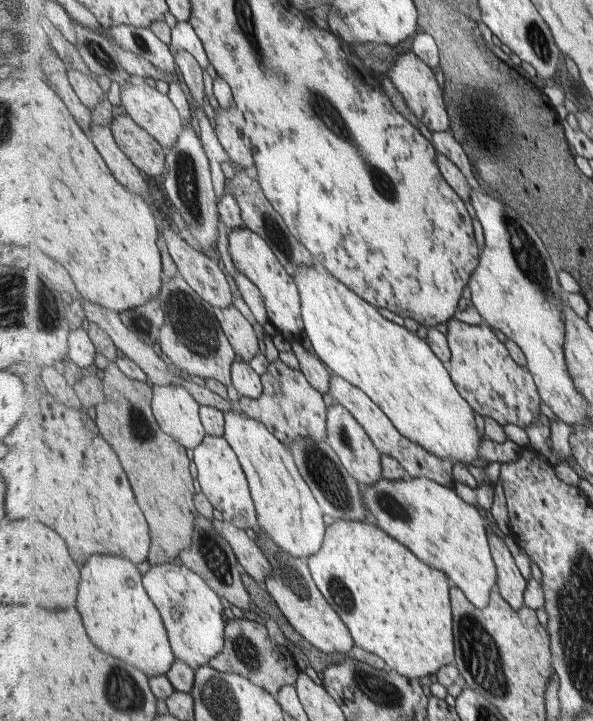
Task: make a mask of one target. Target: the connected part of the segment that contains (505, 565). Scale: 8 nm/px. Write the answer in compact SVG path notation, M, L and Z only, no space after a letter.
M488 525L490 548L494 554L494 560L498 567L498 592L507 600L507 604L515 610L521 610L525 604L525 590L527 580L523 578L519 566L515 564L515 558L507 544L503 542L503 536L498 533L495 525Z

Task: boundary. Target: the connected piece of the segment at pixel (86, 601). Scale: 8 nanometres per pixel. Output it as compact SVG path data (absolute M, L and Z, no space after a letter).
M93 556L83 568L77 606L95 646L123 662L131 662L131 666L151 678L153 675L167 675L176 657L162 615L143 588L143 578L139 568L129 560Z

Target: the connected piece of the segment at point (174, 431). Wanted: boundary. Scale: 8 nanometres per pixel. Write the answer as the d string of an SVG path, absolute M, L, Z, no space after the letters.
M154 384L152 410L162 430L193 451L206 438L199 402L185 386Z

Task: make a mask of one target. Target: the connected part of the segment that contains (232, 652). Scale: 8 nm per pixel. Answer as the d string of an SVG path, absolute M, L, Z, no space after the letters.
M233 619L226 624L226 646L218 658L211 658L209 666L222 671L223 674L238 673L249 678L255 685L260 685L275 698L279 690L287 684L297 684L300 670L293 655L285 647L275 644L265 624L253 620Z

